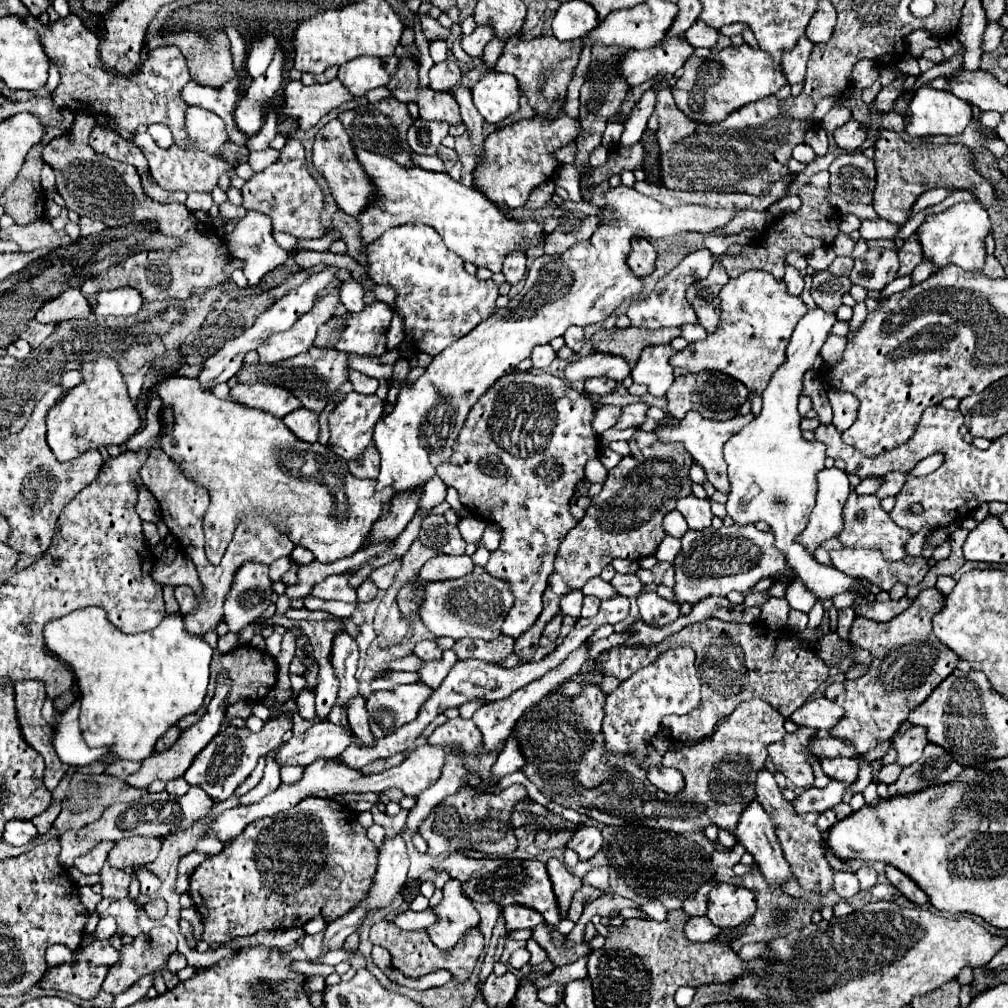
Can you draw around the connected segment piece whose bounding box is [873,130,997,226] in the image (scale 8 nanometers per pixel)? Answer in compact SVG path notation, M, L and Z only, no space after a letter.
M881 130L881 138L875 142L875 166L877 166L877 186L873 192L875 214L887 222L903 226L917 198L931 188L951 188L951 190L969 190L975 194L977 202L987 210L995 200L995 188L981 178L971 160L973 156L965 146L947 144L947 146L919 146L913 148L909 142L903 142L897 132Z

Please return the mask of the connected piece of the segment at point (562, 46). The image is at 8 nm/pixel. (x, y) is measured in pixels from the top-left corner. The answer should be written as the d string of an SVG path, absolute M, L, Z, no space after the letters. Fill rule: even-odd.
M515 36L515 38L507 40L503 54L497 60L493 70L495 72L507 72L507 74L515 76L521 92L525 94L525 98L527 98L529 106L535 110L535 114L541 114L551 122L561 112L561 102L565 98L567 84L571 80L573 68L577 66L577 62L581 58L581 50L583 48L579 48L579 40L565 44L565 42L559 42L555 36L537 36L533 40L519 40ZM547 68L551 68L553 76L551 76L551 80L541 80L541 74Z

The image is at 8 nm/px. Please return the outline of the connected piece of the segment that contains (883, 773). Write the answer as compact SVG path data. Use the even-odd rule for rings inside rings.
M887 764L887 766L883 766L881 770L879 770L879 774L877 774L877 782L881 782L881 784L893 784L897 778L899 778L899 774L901 774L901 766L899 764Z

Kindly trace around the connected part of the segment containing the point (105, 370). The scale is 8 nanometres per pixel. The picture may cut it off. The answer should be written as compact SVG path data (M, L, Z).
M101 358L87 362L81 372L83 382L67 390L47 416L47 444L59 462L75 460L87 450L121 446L141 428L139 412L127 396L127 386L115 360Z

